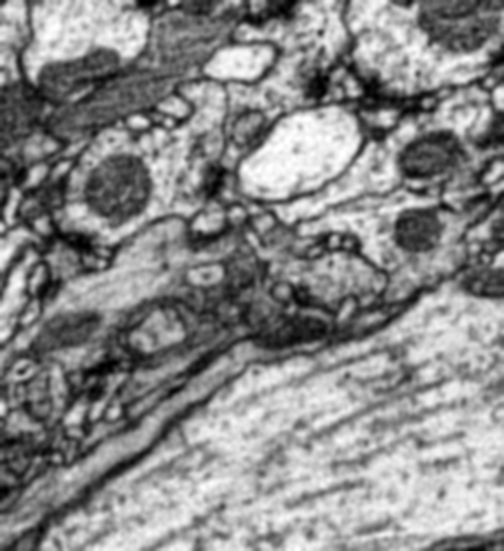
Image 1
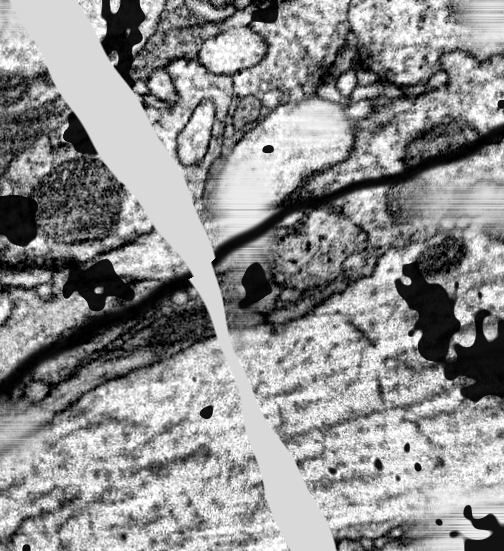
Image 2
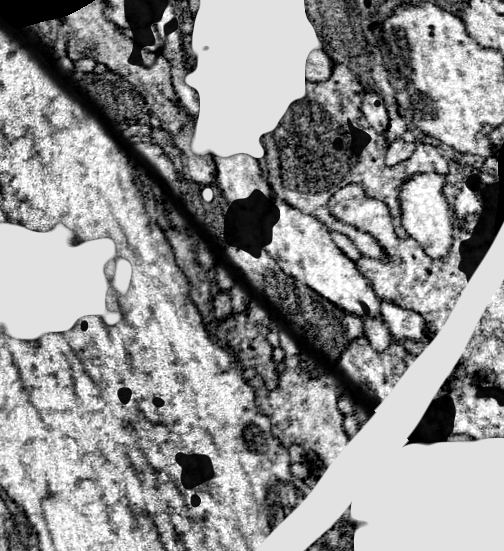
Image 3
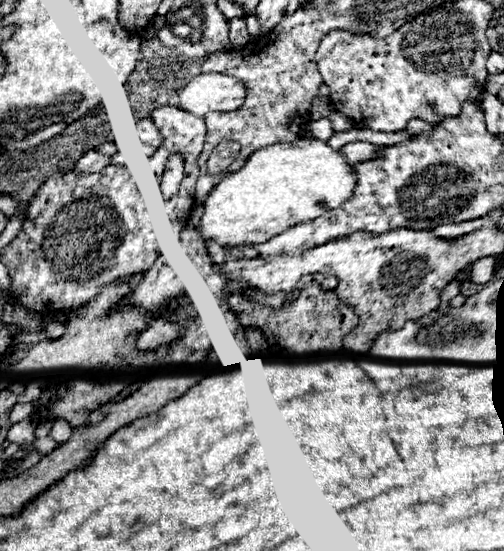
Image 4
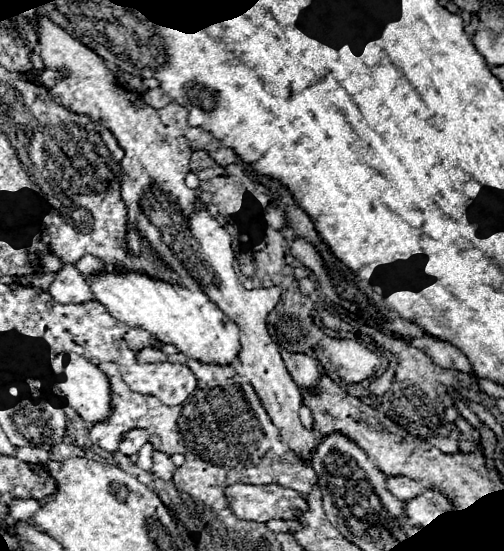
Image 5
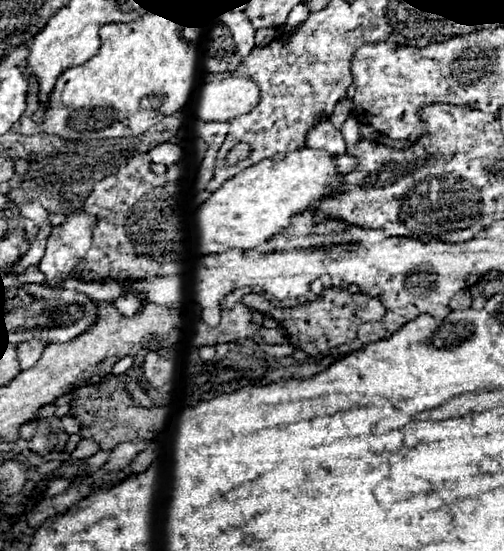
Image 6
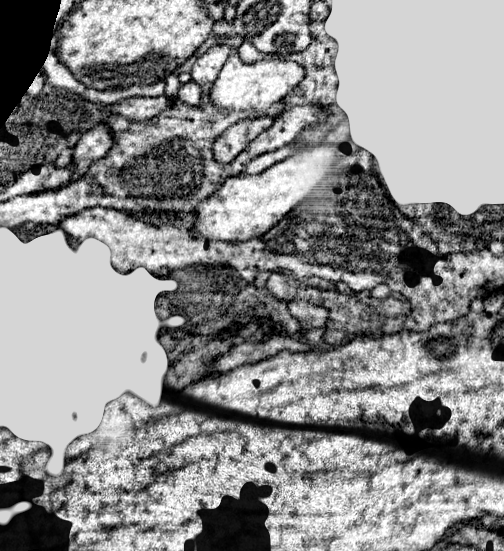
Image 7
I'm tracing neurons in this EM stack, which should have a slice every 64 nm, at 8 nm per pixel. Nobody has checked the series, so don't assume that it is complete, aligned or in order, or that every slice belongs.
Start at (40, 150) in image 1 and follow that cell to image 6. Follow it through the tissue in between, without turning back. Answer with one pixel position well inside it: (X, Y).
(72, 35)

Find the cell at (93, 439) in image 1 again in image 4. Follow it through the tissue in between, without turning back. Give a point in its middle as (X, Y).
(46, 445)

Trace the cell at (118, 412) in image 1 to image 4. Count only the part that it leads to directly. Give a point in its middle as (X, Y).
(61, 431)

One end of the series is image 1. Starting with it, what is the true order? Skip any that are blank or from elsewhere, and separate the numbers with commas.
1, 4, 2, 6, 5, 3, 7

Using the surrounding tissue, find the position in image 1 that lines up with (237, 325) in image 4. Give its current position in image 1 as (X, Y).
(262, 279)

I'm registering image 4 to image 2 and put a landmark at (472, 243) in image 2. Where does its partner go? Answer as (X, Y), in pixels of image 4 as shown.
(462, 317)

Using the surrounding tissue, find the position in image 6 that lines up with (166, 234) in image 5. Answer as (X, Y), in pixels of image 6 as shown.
(318, 244)

